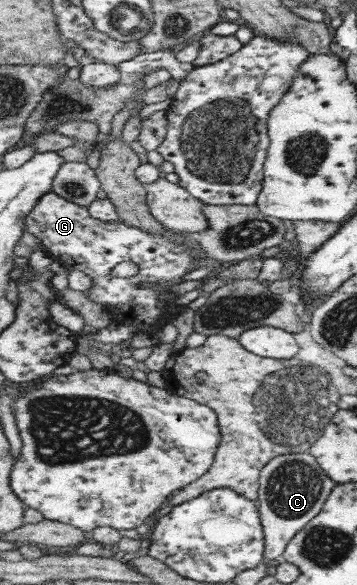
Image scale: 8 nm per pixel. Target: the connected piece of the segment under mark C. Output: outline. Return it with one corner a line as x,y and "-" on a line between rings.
310,452
276,458
265,466
259,480
258,510
262,515
265,534
264,558
275,567
282,561
290,541
322,512
326,500
339,484
329,478

